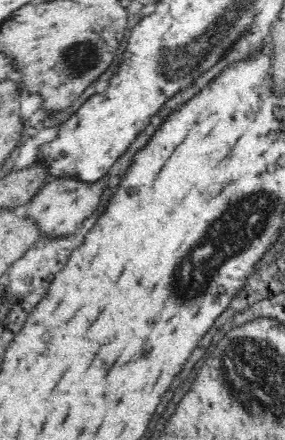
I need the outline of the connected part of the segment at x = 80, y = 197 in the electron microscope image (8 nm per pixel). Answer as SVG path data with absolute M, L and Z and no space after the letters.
M66 177L65 179L50 180L45 184L45 187L34 196L34 198L23 209L23 214L26 219L34 221L38 227L38 234L48 241L54 239L61 239L68 235L74 234L78 227L88 218L94 214L94 210L100 204L100 196L102 190L106 186L106 179L100 179L91 185L82 183L78 179Z

